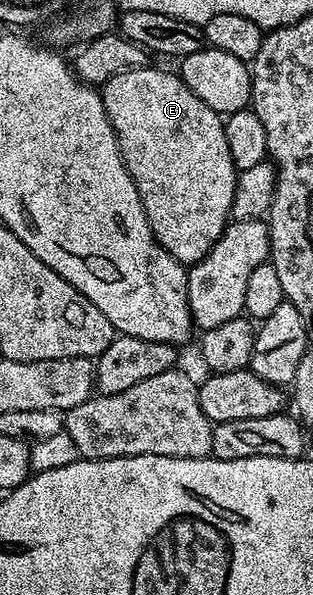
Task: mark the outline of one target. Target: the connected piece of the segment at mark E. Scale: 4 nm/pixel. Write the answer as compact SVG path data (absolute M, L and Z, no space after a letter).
M152 68L127 69L125 73L114 75L102 86L102 96L108 121L116 132L117 143L120 144L120 157L124 160L124 165L130 171L130 175L138 187L138 195L142 199L148 222L158 239L158 243L181 265L191 267L193 263L201 261L207 255L210 247L214 247L214 243L222 236L224 229L230 223L238 170L230 155L230 145L226 143L225 118L210 107L206 107L206 103L202 103L202 99L198 99L198 95L194 95L194 91L190 91L190 87L186 87L186 83L175 72L167 73L164 69Z

